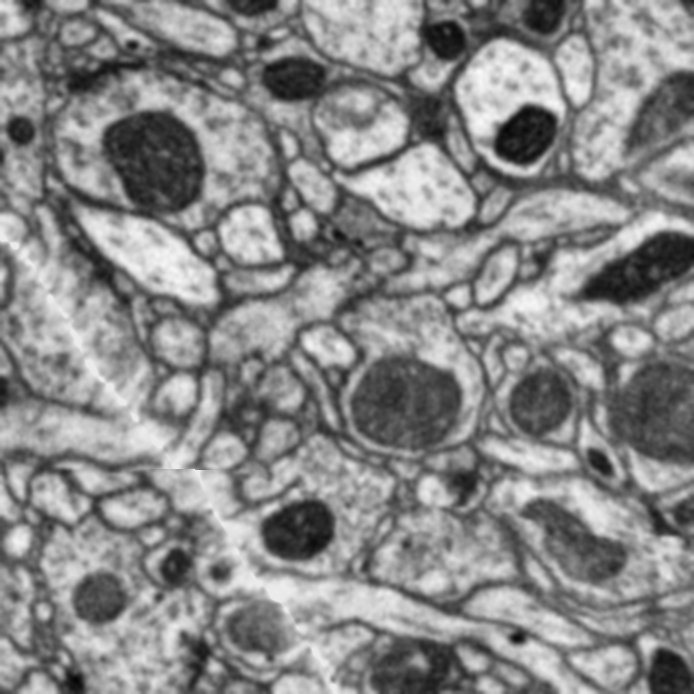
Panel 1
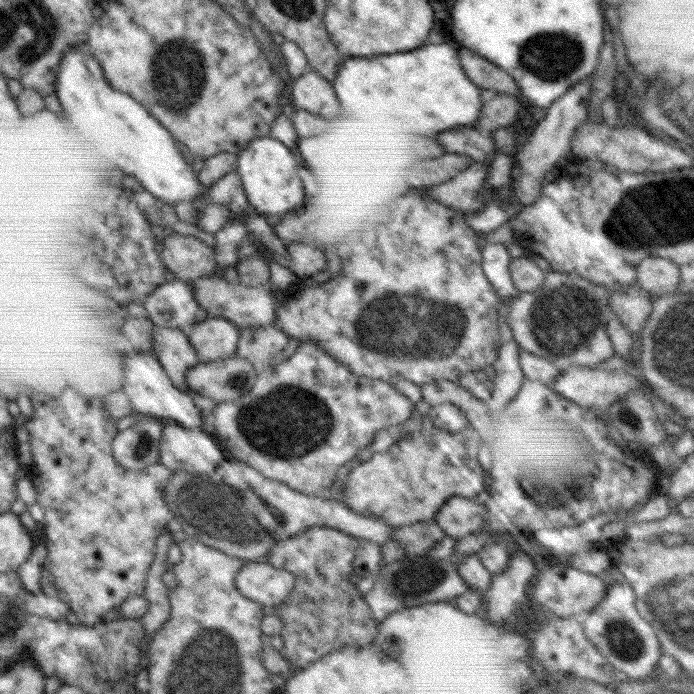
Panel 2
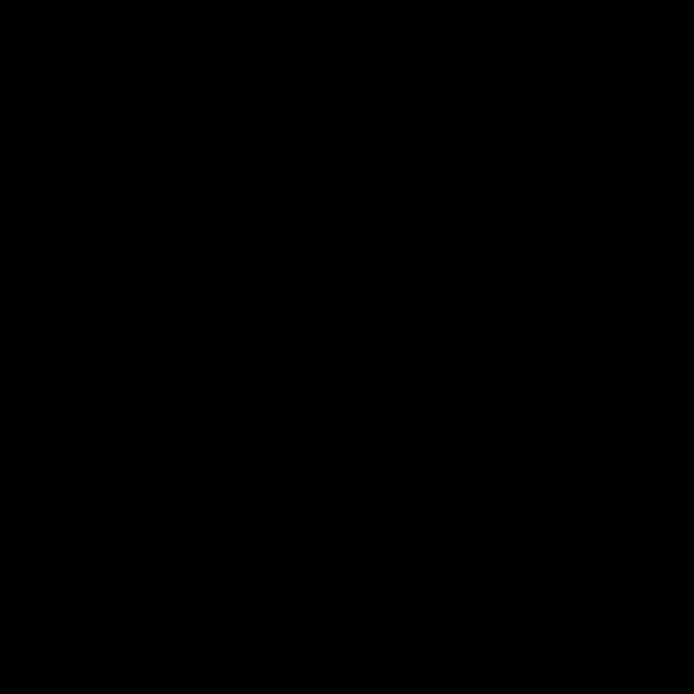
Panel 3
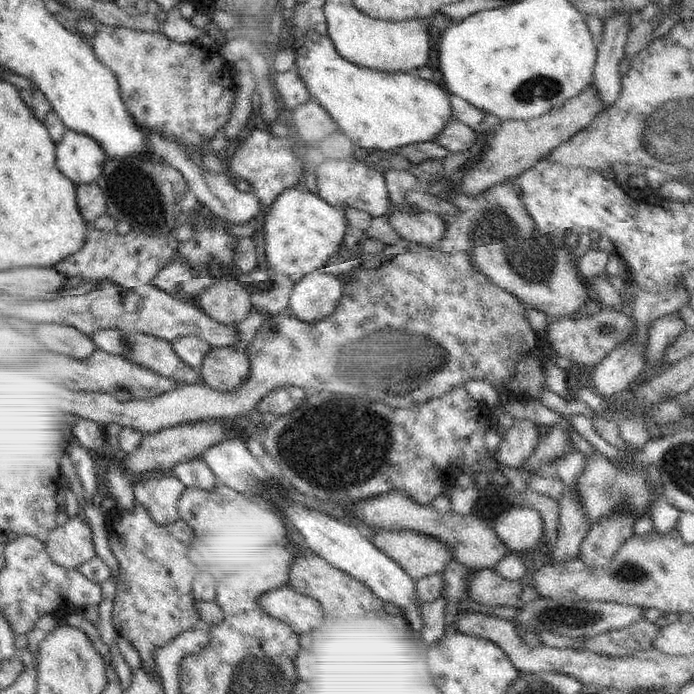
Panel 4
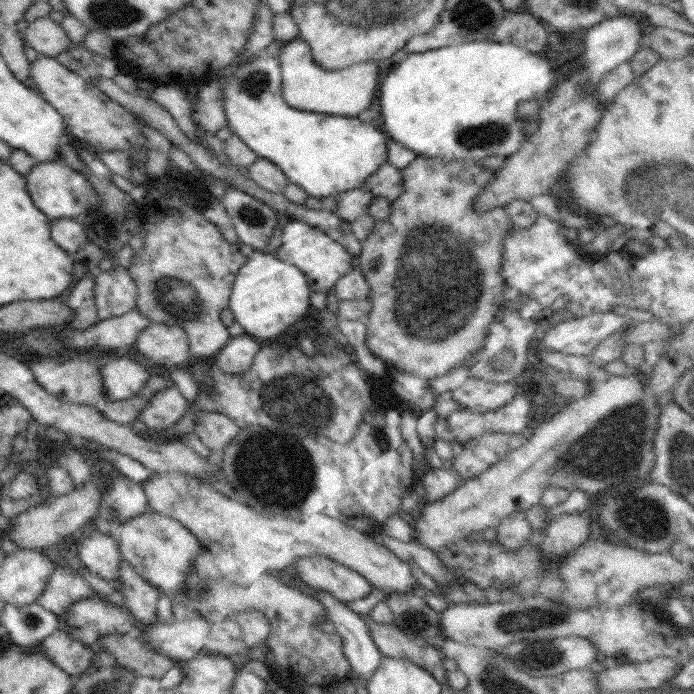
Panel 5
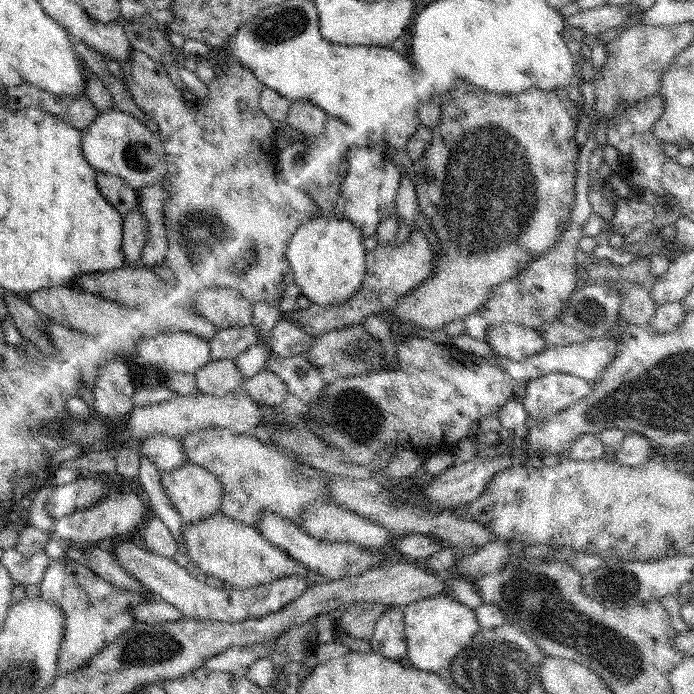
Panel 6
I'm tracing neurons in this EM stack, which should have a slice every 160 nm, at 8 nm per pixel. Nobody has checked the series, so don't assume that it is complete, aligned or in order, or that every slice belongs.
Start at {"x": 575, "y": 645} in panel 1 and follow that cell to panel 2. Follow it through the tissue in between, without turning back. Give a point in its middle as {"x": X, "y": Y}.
{"x": 458, "y": 517}

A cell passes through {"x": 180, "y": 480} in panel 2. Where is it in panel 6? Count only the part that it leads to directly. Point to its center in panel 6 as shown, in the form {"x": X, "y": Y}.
{"x": 194, "y": 493}

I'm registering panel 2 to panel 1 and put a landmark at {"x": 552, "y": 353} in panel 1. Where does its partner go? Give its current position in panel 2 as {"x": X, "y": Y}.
{"x": 579, "y": 281}

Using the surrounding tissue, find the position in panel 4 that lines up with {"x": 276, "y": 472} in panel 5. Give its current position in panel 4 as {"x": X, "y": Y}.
{"x": 343, "y": 438}

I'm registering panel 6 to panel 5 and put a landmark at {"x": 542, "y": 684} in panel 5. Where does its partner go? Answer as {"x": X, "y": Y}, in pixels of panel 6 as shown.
{"x": 598, "y": 616}

